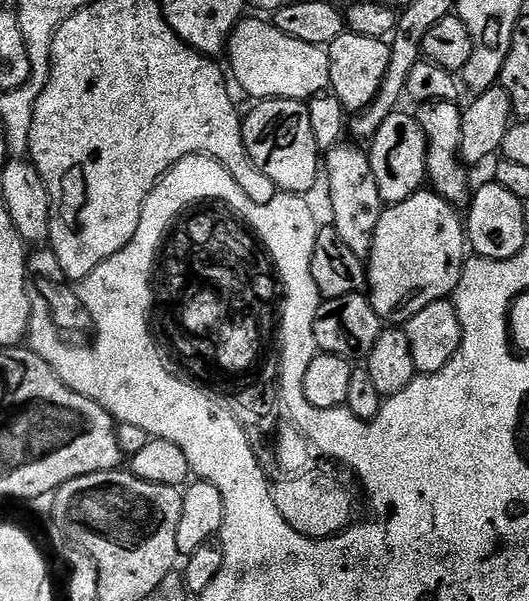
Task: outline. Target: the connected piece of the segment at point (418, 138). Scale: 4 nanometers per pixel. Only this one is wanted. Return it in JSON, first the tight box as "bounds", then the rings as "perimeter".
{"bounds":[368,111,427,205],"perimeter":[[[404,111],[392,112],[368,143],[372,174],[376,176],[376,189],[380,189],[380,201],[384,205],[408,201],[427,182],[426,134],[417,118],[413,114],[405,115]]]}

